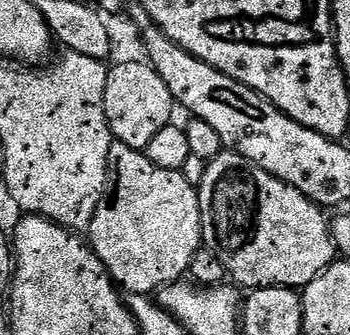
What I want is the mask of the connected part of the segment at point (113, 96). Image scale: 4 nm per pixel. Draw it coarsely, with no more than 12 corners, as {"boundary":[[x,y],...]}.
{"boundary":[[149,62],[109,68],[104,113],[117,142],[145,152],[175,118]]}

